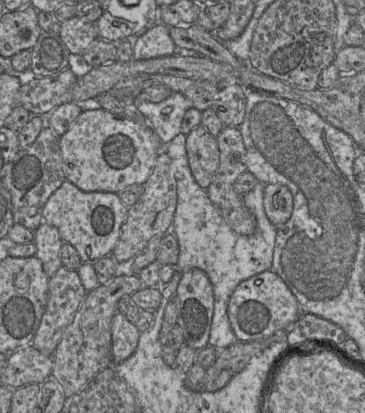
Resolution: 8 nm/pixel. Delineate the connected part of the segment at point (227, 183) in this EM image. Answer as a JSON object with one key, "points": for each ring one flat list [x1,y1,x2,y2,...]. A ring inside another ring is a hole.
{"points":[[224,126,216,139,219,148,219,166,211,184,206,189,207,194,228,226,239,235,249,236,256,230,256,218,245,206,243,194,237,193,234,188,237,178,247,171,246,149,241,132,237,127]]}

